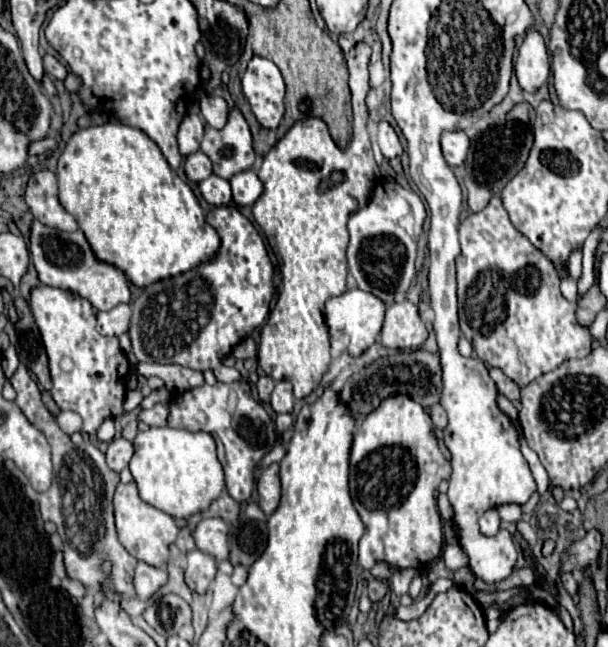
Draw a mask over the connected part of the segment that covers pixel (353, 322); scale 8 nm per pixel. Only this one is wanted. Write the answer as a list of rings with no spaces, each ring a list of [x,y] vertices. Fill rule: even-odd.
[[[356,288],[356,290],[344,292],[342,296],[330,298],[326,302],[324,316],[326,316],[330,336],[336,340],[342,340],[346,344],[350,356],[360,356],[366,348],[370,348],[374,344],[376,336],[380,334],[380,328],[384,322],[384,310],[386,310],[386,306],[382,300],[378,300],[370,292],[362,292]]]

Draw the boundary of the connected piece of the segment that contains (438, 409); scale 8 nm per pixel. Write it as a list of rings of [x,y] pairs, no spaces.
[[[440,404],[432,406],[432,422],[434,422],[434,426],[436,426],[436,430],[438,430],[438,432],[440,432],[440,430],[444,430],[444,428],[446,428],[446,424],[448,424],[446,412],[444,412],[444,408],[442,408]]]

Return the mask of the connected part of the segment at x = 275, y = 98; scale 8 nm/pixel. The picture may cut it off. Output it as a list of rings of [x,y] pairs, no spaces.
[[[254,56],[248,62],[242,88],[256,120],[264,128],[279,126],[284,115],[286,85],[278,66],[268,58]]]

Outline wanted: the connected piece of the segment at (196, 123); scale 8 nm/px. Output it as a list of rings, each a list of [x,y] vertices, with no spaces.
[[[186,114],[178,128],[178,146],[180,154],[188,156],[200,148],[200,140],[204,136],[204,120],[198,114]]]

